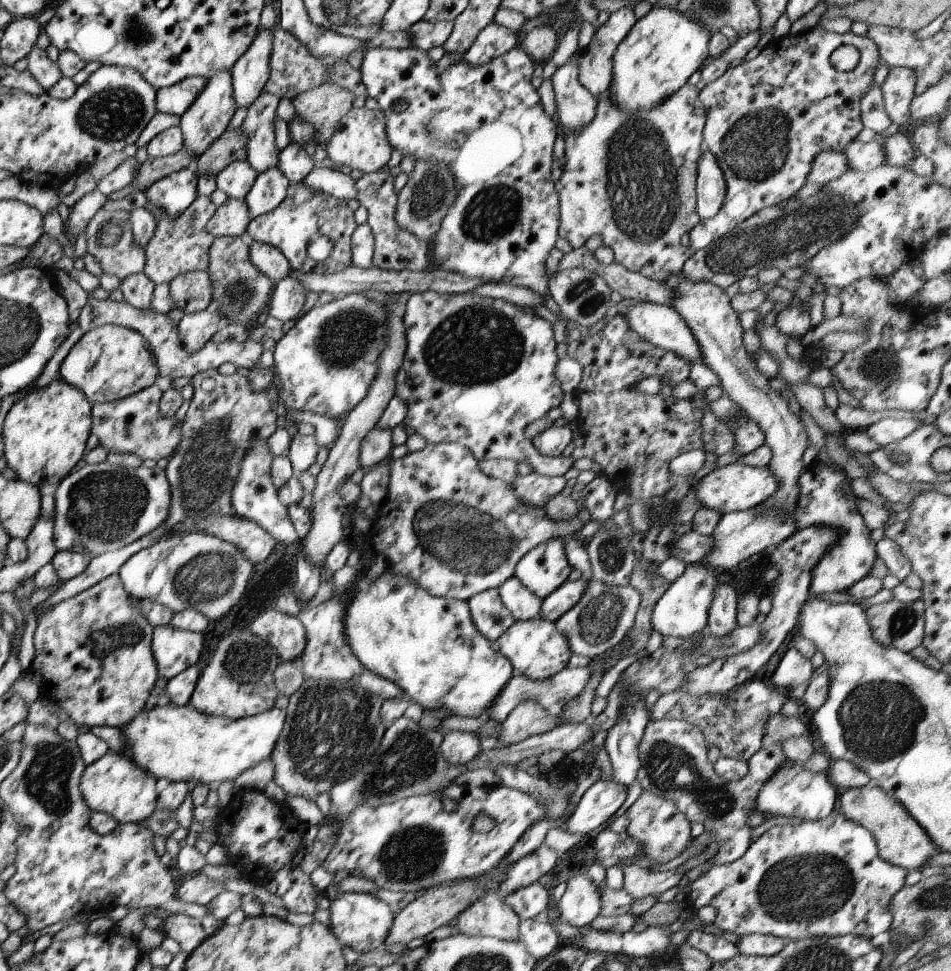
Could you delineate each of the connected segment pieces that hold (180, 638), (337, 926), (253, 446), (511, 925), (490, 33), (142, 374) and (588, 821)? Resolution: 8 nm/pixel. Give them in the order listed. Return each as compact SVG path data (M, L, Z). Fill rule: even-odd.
M167 625L152 627L150 649L159 678L171 680L187 667L198 663L203 636Z
M339 893L335 900L330 900L326 913L329 918L327 924L339 944L349 946L358 954L383 946L390 924L394 919L389 906L369 893Z
M253 439L248 450L243 451L239 470L230 490L230 505L237 517L245 517L265 529L276 542L291 544L298 538L294 526L291 524L287 509L277 498L276 488L270 477L270 462L273 451L265 439Z
M488 892L482 899L471 903L466 909L459 913L453 925L457 928L459 933L464 935L482 937L495 937L502 941L517 941L518 940L518 926L520 919L513 912L513 909L506 905L499 893Z
M493 22L475 37L473 44L462 55L462 61L471 66L487 64L491 59L505 54L517 42L516 34Z
M101 325L84 332L61 361L58 377L80 390L92 405L111 403L153 384L158 375L149 343L136 330Z
M612 778L595 781L583 792L568 821L563 823L563 831L571 834L582 834L583 836L590 834L593 829L601 826L603 822L607 822L617 812L617 808L625 800L626 789L627 786L616 783Z

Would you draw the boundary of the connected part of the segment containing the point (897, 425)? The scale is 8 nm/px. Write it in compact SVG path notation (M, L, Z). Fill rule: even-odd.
M919 412L916 418L881 418L865 427L863 431L878 447L884 447L915 430L923 416L924 414Z

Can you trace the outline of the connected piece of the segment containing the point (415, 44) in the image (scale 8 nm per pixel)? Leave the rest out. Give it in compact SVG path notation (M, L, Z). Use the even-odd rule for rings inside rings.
M417 19L405 30L409 37L409 47L421 52L427 52L433 47L441 47L452 26L452 20L429 23L425 19Z

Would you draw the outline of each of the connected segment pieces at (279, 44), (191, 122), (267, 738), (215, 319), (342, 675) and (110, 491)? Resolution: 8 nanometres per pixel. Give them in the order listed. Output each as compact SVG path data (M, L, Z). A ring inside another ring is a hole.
M275 28L272 34L272 47L270 50L269 76L267 82L263 85L263 91L274 94L281 98L294 99L301 92L311 90L319 86L322 82L329 81L338 84L344 89L349 89L355 97L365 95L366 90L360 79L360 72L344 62L333 62L333 58L317 57L313 58L312 54L302 45L293 35L285 32L285 29Z
M217 71L208 78L203 90L180 116L178 127L182 134L182 149L193 155L200 155L225 129L236 109L232 97L231 75Z
M167 703L164 706L155 705L146 710L141 709L129 723L119 730L124 736L124 752L139 768L146 770L157 778L167 778L170 783L188 783L211 786L224 780L234 778L256 765L261 759L270 756L271 749L281 732L286 710L271 707L261 714L231 720L224 716L208 715L195 710L191 703L183 706Z
M217 306L205 307L194 313L185 313L178 321L176 327L180 342L188 351L201 348L201 345L211 339L212 334L215 334L226 322L215 308Z
M334 599L323 601L310 610L303 610L307 603L299 603L300 611L297 618L301 621L306 638L302 655L300 656L302 673L307 679L325 679L345 681L357 684L371 695L379 696L381 700L398 699L405 696L404 692L394 682L374 675L362 666L360 660L348 648L348 640L344 633L344 602Z
M106 460L96 465L86 464L62 478L53 491L56 505L52 535L58 551L67 551L74 544L82 543L85 538L99 538L109 544L111 550L123 548L164 523L169 512L170 488L164 471L156 467L126 469L113 466Z

